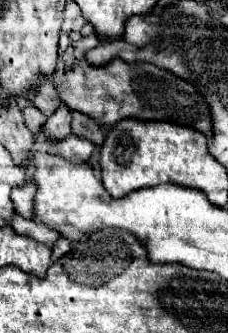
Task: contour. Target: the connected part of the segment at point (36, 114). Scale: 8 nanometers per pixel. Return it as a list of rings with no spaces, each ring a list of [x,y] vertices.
[[[28,106],[28,108],[22,110],[22,114],[24,114],[24,120],[26,120],[26,126],[28,126],[30,130],[34,130],[34,134],[36,134],[38,140],[42,140],[42,136],[40,136],[40,132],[42,132],[40,126],[44,124],[42,112],[40,112],[38,108],[34,108],[34,106]]]

